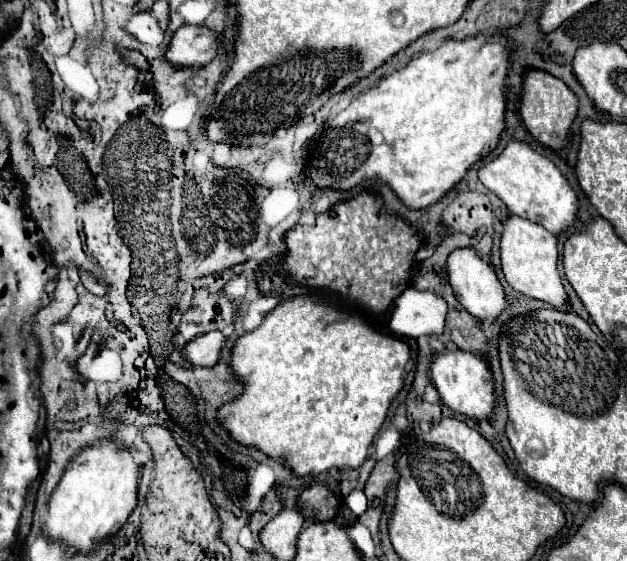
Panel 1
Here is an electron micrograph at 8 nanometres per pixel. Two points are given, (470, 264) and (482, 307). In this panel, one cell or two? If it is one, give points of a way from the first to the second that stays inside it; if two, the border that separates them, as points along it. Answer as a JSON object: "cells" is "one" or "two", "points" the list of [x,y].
{"cells":"one","points":[[479,302]]}

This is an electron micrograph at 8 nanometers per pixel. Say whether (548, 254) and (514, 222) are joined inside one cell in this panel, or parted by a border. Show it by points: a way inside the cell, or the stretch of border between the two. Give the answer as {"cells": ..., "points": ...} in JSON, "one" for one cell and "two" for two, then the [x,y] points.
{"cells":"one","points":[[518,248]]}

